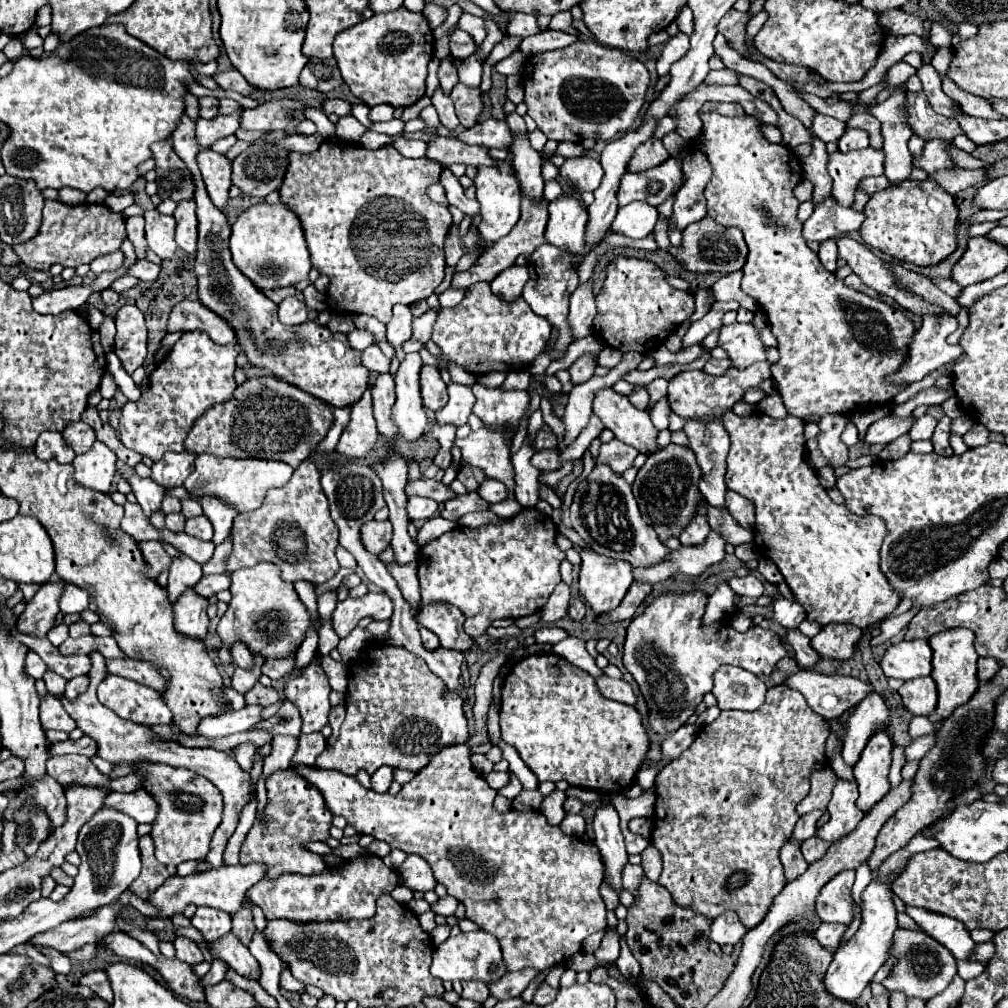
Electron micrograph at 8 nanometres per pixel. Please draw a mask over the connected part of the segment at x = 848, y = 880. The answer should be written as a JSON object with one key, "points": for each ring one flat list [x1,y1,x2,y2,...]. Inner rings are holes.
{"points":[[841,871,839,875,831,877,823,891,817,895,817,913,823,921,839,921,851,923,853,921,853,897,851,887,855,881,855,871]]}

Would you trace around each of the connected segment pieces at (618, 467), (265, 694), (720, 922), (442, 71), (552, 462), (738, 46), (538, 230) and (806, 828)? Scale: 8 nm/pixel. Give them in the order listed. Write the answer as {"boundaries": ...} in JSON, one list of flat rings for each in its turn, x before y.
{"boundaries":[[[613,439,613,441,609,441,609,443,603,443,603,445,601,445,597,463,607,461,607,463,609,463,609,467,613,467,615,471,623,473,625,469,629,469,629,467,633,465,633,459,637,457,637,453,639,453,639,451,631,449,629,445,621,443,619,439]],[[255,683,255,687,245,693,245,703,247,705,269,707,269,705,273,705,277,701,279,701,279,693,273,687,263,687,261,683]],[[725,911,723,915,715,917,711,923,711,939,719,945,735,945,743,939,743,935,747,933,745,925,741,923,739,915,735,915,735,911]],[[447,55,445,59,441,59,441,65,439,65,439,85,441,89,449,95,451,89,457,85,457,69,451,67,451,57,453,55]],[[551,449,551,451,537,451,533,455,533,467,537,467,539,471,557,471,559,469,559,449]],[[731,9,717,23,717,31,723,33,733,43,733,49,739,53,745,53,745,25,747,25,747,21,749,21,747,13,739,13,739,11]],[[521,199,521,219,519,219,519,223,511,229,511,235,505,235,503,239,499,239,497,243,493,243,493,245,479,257,479,263,471,265,471,267,469,267,467,271,463,271,463,273,455,273,451,285,457,287,457,289,467,289,467,287,471,287,473,283,479,283,479,281,487,281,487,283,489,283,489,281,493,281,493,279,499,275,499,271,503,271,503,269,507,269,509,265,513,265,519,255,527,255,527,257,529,257,539,245,547,243,547,241,543,239,545,227,547,227,547,205,549,205,547,199,543,199,543,203,531,203,531,199]],[[811,811,811,813,803,815,803,817,797,821,795,831,793,831,793,837,791,837,791,843,793,843,793,845,801,847,803,837,811,837,811,835,815,835,815,831,817,831,815,823,817,823,817,819,821,817,821,813,823,813,823,811]]]}

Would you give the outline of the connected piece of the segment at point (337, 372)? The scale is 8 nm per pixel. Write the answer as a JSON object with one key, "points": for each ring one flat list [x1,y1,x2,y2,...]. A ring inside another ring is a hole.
{"points":[[183,115,179,127,175,127,175,131,171,133,171,145,195,179,193,201,197,203,199,219,195,275,199,279,199,301,231,323,241,349,253,365,271,371,277,379,299,387,301,391,321,399,335,409,355,405,361,399,363,391,369,387,369,371,361,363,361,351,351,349,347,335,331,333,327,327,317,325,315,321,305,321,301,325,289,327,277,319,277,305,267,299,231,261,231,225,227,217,211,203,195,161,197,153,201,151,195,139,195,119]]}

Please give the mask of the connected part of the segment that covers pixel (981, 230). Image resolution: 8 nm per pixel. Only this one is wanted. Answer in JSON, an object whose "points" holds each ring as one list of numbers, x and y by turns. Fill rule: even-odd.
{"points":[[998,221,977,223,969,226,968,233,970,237,984,236,998,225]]}

